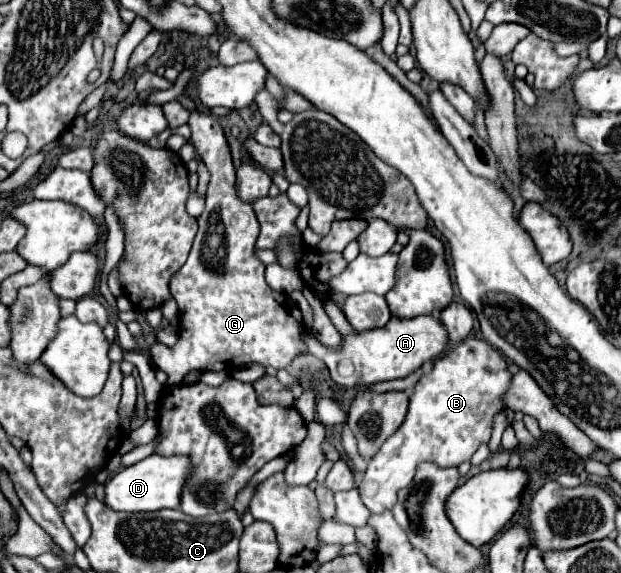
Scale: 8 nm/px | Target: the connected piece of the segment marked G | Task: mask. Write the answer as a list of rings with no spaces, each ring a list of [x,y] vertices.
[[[191,109],[187,125],[191,127],[189,141],[207,165],[211,181],[189,259],[169,283],[169,291],[179,305],[179,341],[165,351],[162,343],[152,345],[151,361],[167,373],[165,387],[179,385],[189,369],[227,371],[247,363],[285,369],[297,355],[305,353],[301,343],[303,315],[293,301],[277,301],[277,295],[265,283],[265,265],[255,255],[259,223],[251,205],[237,199],[235,167],[217,117]]]

